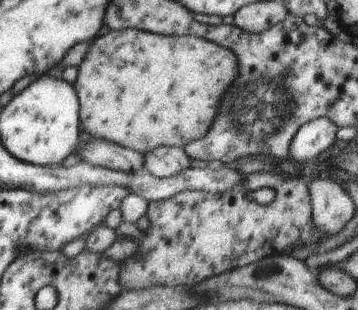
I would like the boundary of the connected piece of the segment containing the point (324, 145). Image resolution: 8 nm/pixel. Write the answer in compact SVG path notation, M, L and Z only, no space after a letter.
M319 118L305 123L293 137L290 145L290 155L294 163L303 168L318 155L335 144L337 125L329 119Z

